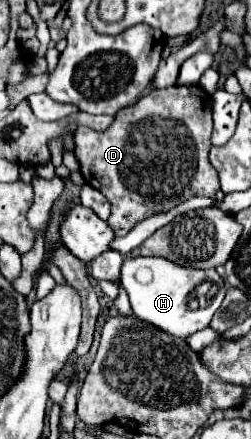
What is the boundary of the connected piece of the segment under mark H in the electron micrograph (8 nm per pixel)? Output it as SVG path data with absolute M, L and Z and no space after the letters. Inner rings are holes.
M125 258L121 268L121 284L127 290L133 314L139 320L149 322L161 328L163 332L179 338L185 338L201 328L207 328L211 316L215 314L215 310L221 306L225 298L225 282L221 276L217 276L215 270L183 268L165 258ZM205 282L211 284L209 288L205 288L205 294L203 294L205 304L199 302L197 308L193 308L189 302L189 296L195 296L197 300L199 296L195 290Z

